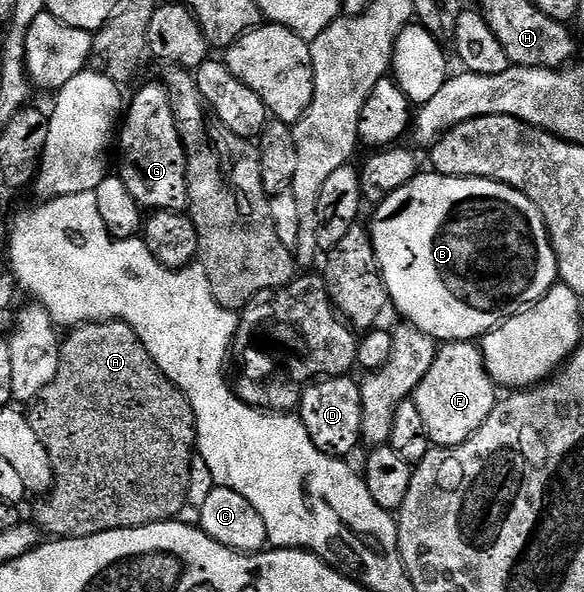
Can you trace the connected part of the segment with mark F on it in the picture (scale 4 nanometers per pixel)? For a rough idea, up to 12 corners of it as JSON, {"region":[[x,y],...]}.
{"region":[[476,341],[444,343],[411,401],[434,447],[473,438],[499,401]]}

